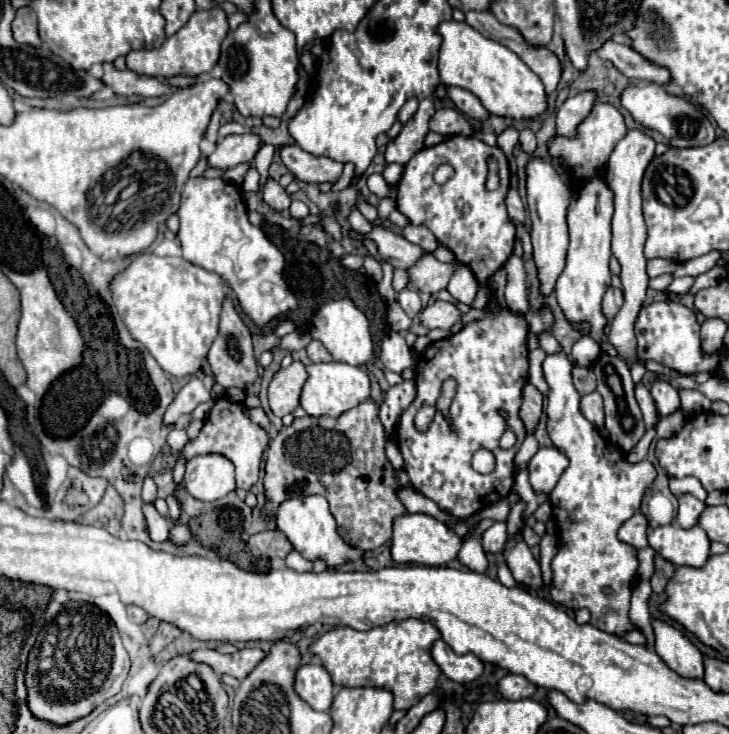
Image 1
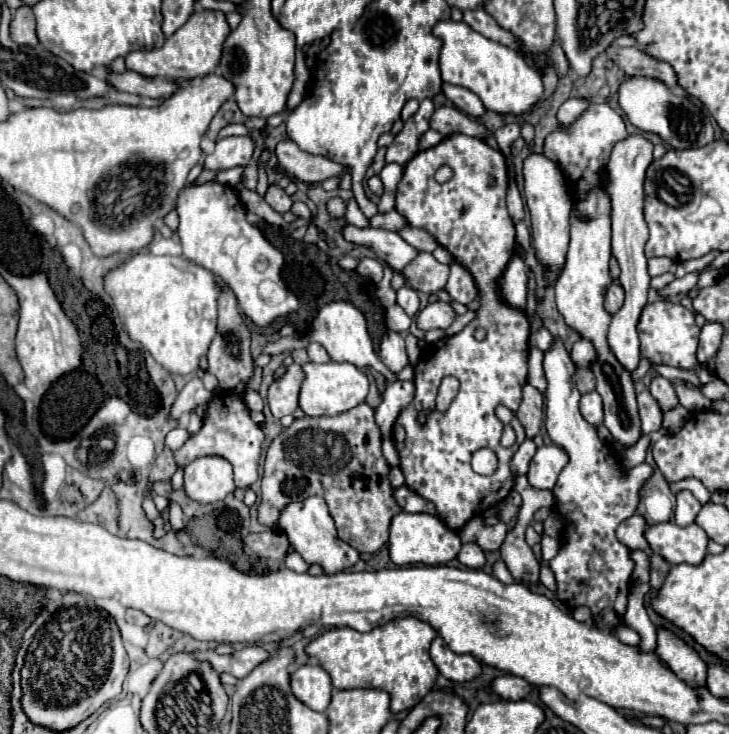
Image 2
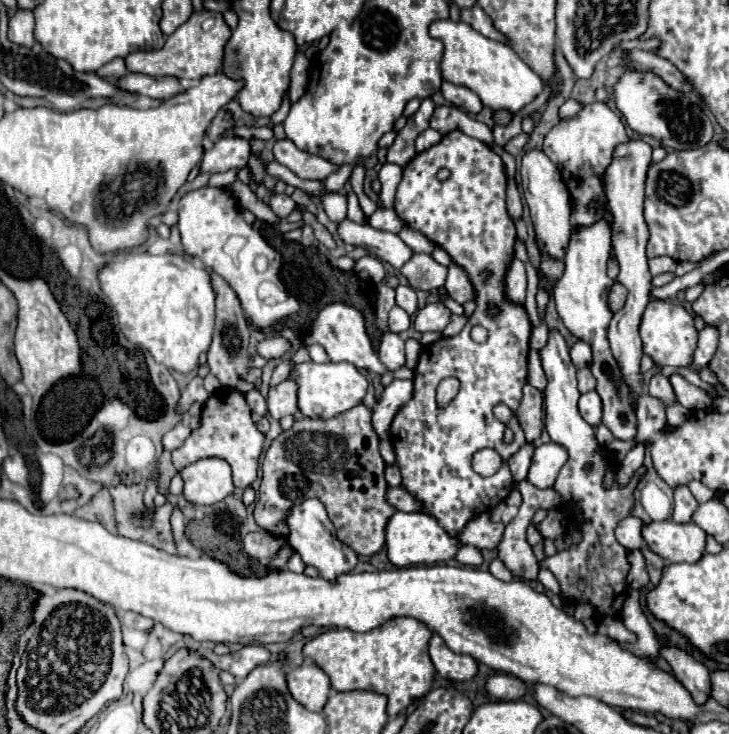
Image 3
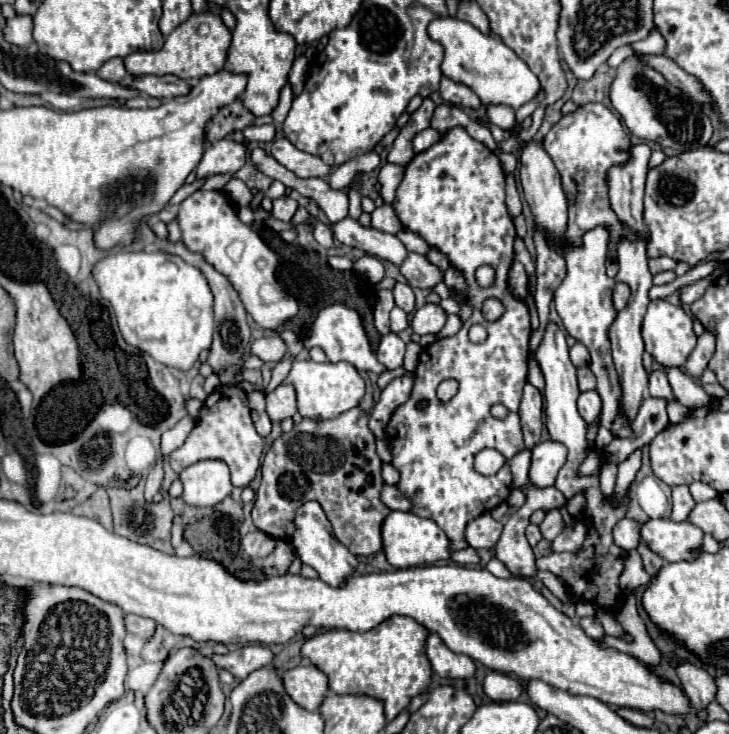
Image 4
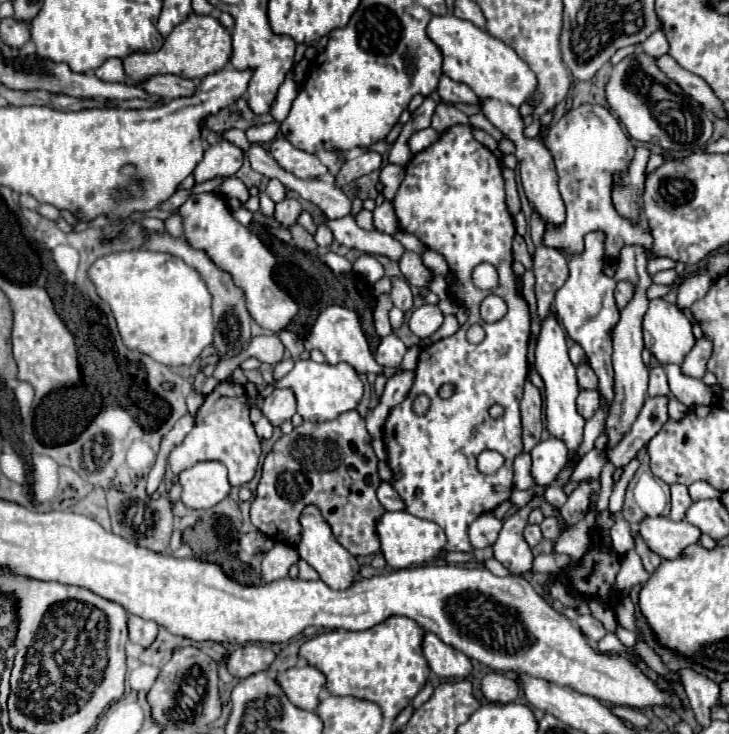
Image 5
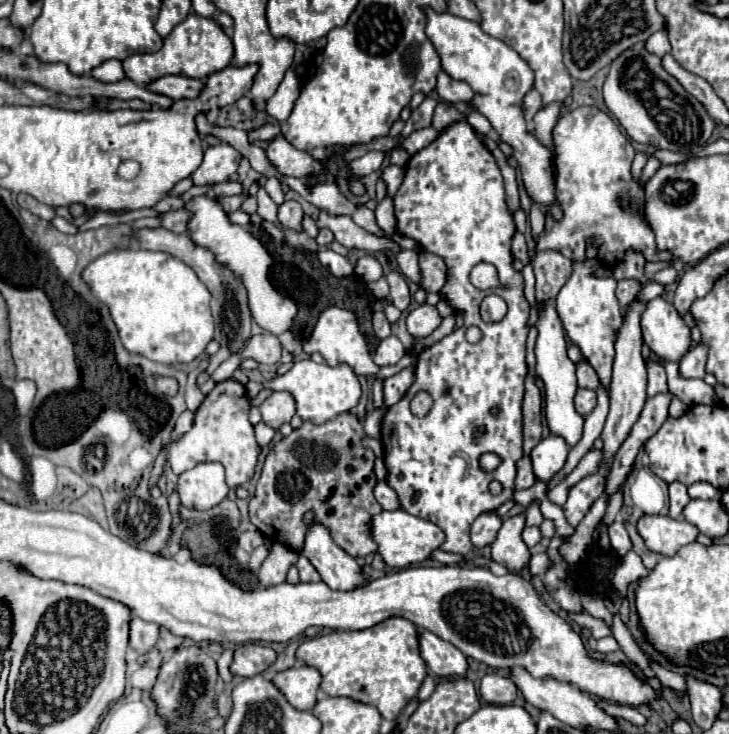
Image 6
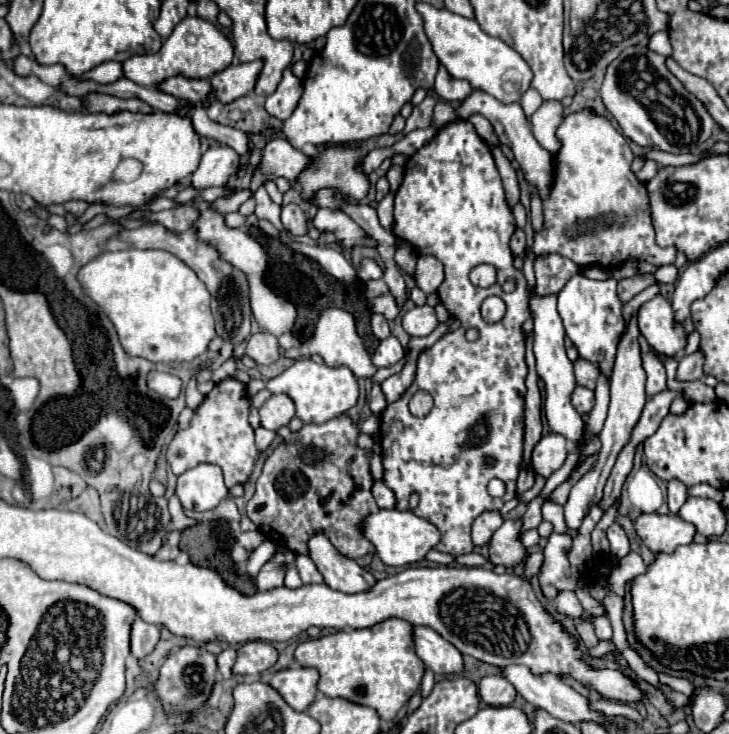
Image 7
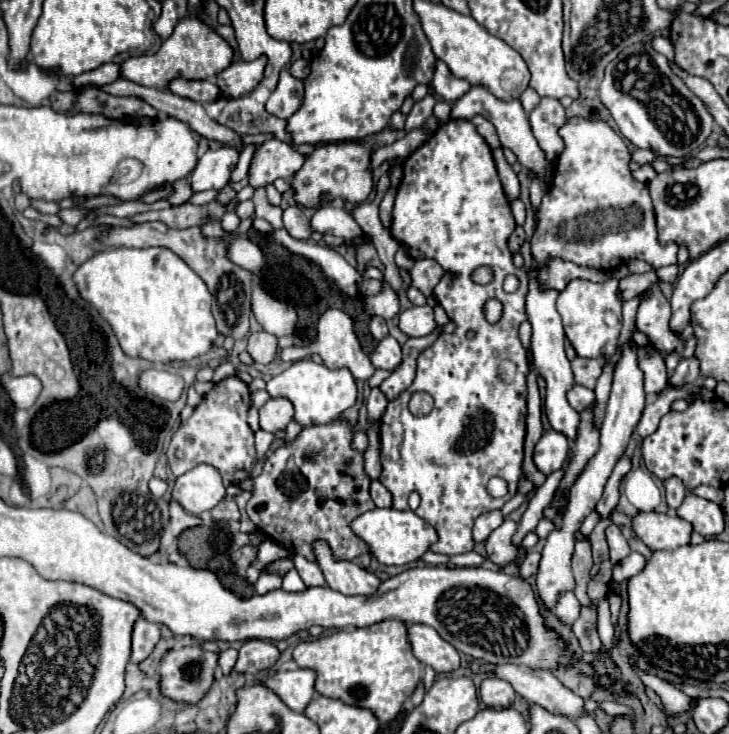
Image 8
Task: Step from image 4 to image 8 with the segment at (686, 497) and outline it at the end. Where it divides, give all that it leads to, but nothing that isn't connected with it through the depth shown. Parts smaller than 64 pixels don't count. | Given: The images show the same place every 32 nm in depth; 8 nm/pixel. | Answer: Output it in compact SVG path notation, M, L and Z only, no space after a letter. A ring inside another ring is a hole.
M668 478L668 482L664 482L664 484L666 484L666 502L668 502L670 510L676 510L684 502L686 488L678 478Z

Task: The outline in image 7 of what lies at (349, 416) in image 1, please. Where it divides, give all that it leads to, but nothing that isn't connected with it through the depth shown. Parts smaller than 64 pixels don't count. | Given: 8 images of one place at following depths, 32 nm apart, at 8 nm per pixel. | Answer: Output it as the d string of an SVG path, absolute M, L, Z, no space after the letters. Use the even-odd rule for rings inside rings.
M342 414L326 424L304 424L298 432L294 432L288 440L280 442L272 450L256 482L256 492L246 506L248 518L270 542L280 544L294 554L308 554L308 538L312 536L314 528L322 528L344 556L362 558L374 552L372 542L360 532L360 520L372 512L378 512L380 508L372 496L374 478L370 472L370 450L362 450L358 446L358 436L358 424L350 416Z

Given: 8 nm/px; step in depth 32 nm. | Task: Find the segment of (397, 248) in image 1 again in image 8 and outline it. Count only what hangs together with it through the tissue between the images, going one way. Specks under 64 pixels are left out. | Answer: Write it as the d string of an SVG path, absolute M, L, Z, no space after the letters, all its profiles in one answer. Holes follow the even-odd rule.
M340 204L318 208L318 212L310 220L310 226L312 226L312 230L316 230L320 234L334 234L334 236L346 240L346 244L350 244L358 238L368 242L364 238L362 228L354 222L354 218Z

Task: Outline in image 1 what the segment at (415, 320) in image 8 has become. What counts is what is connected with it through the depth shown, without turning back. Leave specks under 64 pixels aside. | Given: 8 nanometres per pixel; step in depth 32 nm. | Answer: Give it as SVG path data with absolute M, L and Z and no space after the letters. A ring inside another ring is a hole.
M436 300L434 304L430 304L428 308L424 308L424 312L420 314L420 320L426 328L444 328L450 330L454 324L462 322L462 312L456 308L456 304L452 302L444 302L444 300Z

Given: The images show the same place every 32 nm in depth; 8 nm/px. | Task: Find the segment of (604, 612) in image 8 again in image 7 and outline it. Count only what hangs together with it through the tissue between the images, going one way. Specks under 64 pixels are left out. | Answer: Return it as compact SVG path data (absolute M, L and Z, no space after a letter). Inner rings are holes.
M600 616L600 618L590 618L594 630L596 630L596 636L602 640L602 638L612 638L612 628L610 628L610 620L608 616Z

